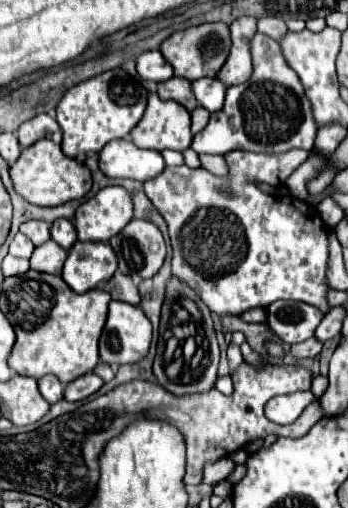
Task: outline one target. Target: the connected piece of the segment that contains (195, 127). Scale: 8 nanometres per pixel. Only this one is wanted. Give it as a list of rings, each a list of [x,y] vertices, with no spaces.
[[[200,106],[190,112],[192,116],[192,134],[198,134],[206,124],[208,124],[208,118],[210,118],[210,112],[208,110],[200,110]]]

